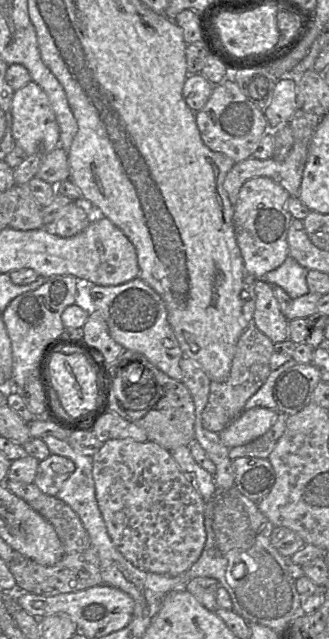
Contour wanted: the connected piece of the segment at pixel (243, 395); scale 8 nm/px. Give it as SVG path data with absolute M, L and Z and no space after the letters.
M250 323L241 334L232 360L228 378L223 382L210 383L207 404L202 412L203 427L219 433L236 419L244 409L248 399L262 386L271 372L269 365L274 343L253 323Z

